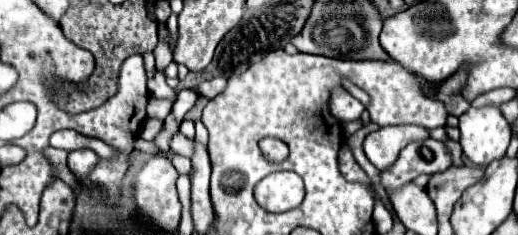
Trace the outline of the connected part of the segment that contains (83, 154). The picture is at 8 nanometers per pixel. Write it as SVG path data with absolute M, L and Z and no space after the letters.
M75 149L75 151L69 153L67 165L77 177L85 177L95 169L97 161L99 161L99 157L95 155L95 151L91 151L91 149Z

